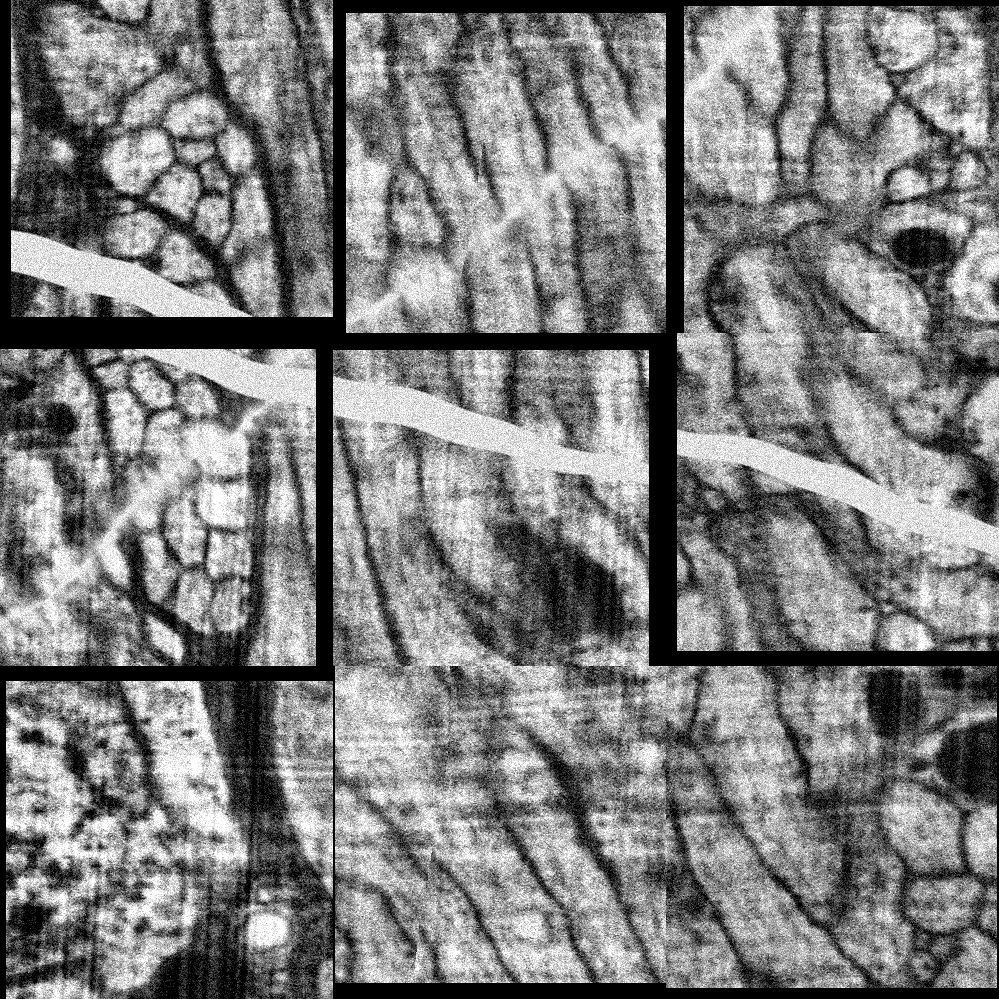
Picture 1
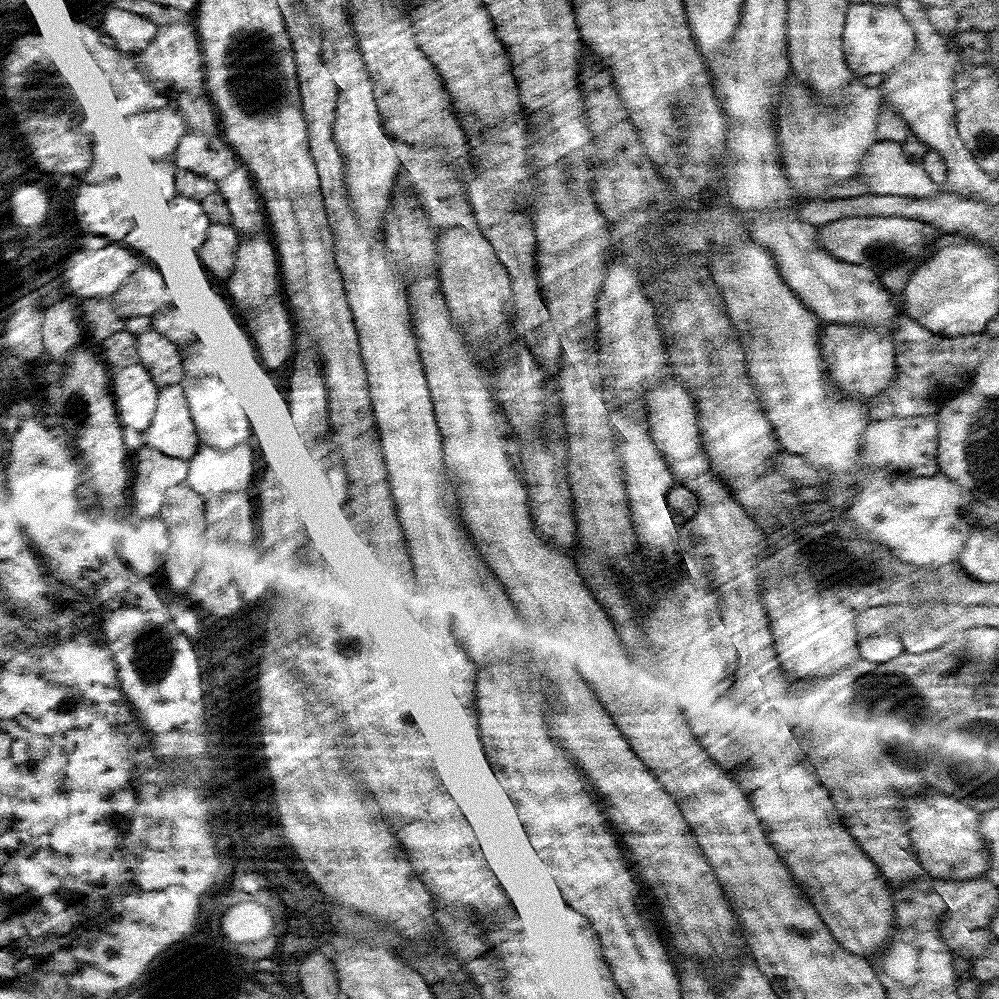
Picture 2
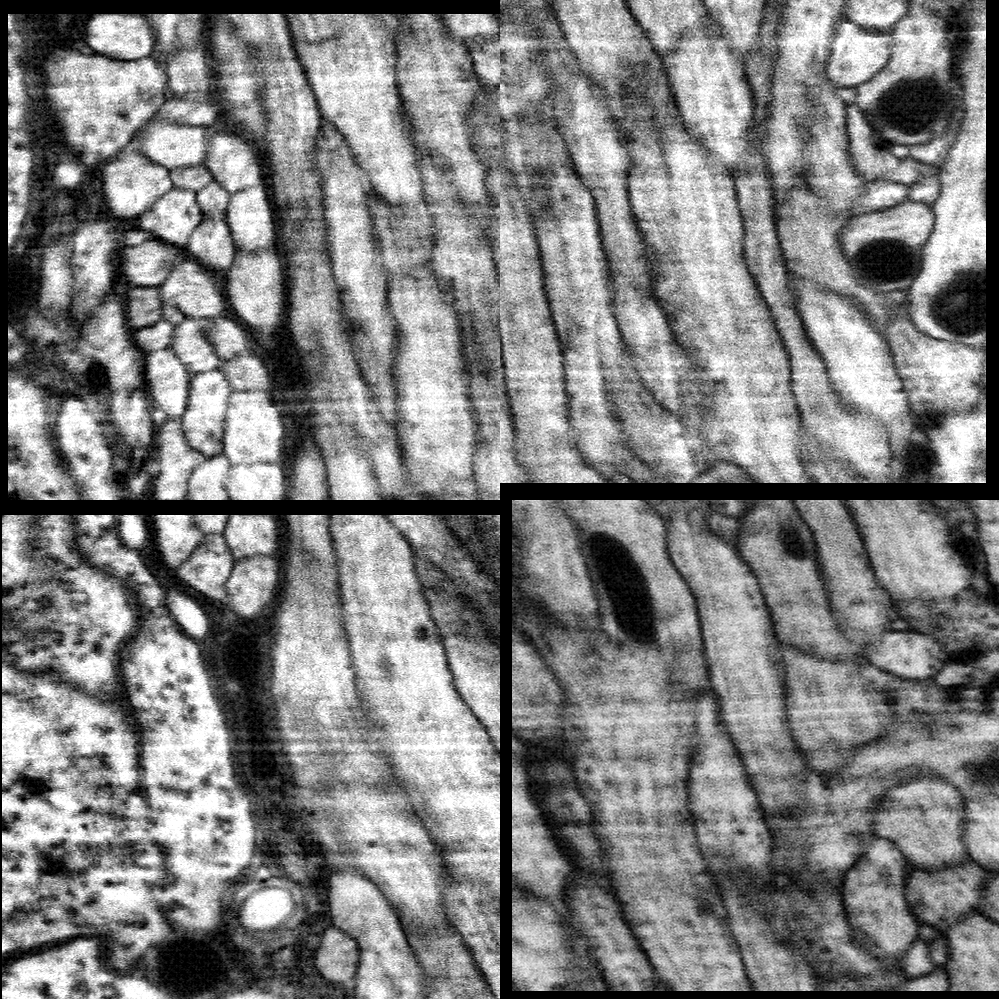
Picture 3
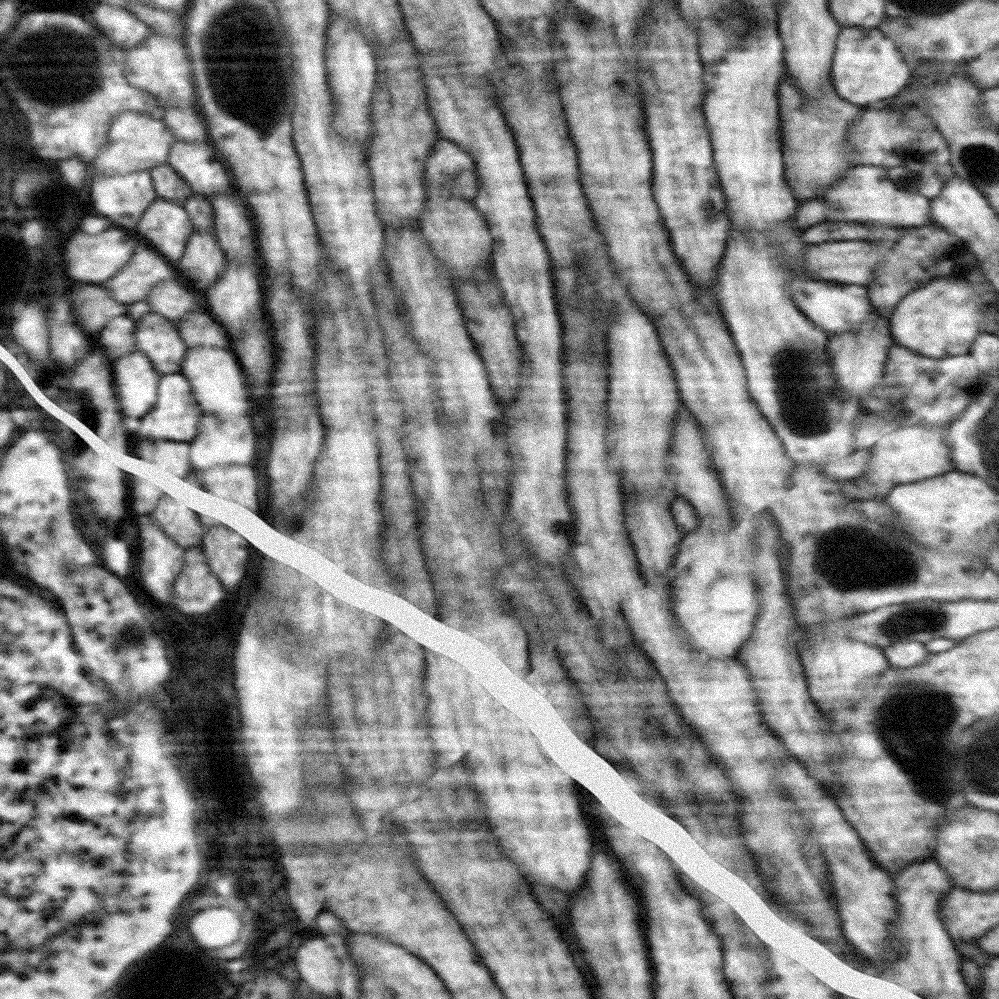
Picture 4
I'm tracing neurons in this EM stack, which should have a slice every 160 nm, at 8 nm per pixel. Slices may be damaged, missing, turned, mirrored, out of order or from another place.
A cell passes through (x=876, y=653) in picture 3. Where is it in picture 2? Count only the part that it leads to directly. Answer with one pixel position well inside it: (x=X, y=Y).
(x=876, y=649)

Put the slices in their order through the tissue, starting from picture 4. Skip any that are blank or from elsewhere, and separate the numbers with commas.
4, 2, 1, 3

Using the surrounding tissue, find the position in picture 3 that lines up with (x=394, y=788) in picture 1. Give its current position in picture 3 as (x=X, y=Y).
(x=392, y=791)

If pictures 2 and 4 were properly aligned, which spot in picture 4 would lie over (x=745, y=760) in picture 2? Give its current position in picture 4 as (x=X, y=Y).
(x=735, y=731)

